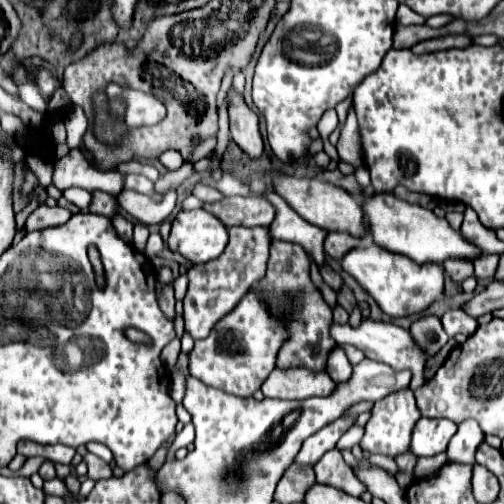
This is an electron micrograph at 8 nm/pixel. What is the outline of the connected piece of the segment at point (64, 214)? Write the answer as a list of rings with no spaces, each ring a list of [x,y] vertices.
[[[40,205],[36,211],[32,211],[26,219],[26,231],[38,231],[38,229],[46,229],[46,227],[56,227],[66,223],[72,217],[72,213],[68,209],[62,207],[46,207]]]

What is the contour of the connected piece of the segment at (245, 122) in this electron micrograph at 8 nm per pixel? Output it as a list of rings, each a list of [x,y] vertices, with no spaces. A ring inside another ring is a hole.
[[[238,93],[230,95],[228,105],[230,115],[230,135],[234,143],[252,159],[260,157],[264,151],[264,143],[258,131],[258,115],[244,103],[244,97]]]

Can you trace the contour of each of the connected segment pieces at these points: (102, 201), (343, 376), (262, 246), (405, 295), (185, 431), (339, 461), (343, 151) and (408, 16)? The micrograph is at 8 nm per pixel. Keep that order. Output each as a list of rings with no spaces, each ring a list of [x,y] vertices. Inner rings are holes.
[[[92,191],[92,203],[90,203],[90,213],[104,215],[108,219],[114,219],[118,215],[118,203],[112,195],[102,193],[102,191]]]
[[[336,347],[336,349],[332,351],[332,357],[330,357],[330,361],[328,361],[326,373],[328,373],[336,383],[344,383],[344,381],[348,381],[348,379],[352,377],[352,365],[348,363],[342,347]]]
[[[230,227],[230,241],[224,249],[224,253],[204,265],[194,265],[188,271],[188,293],[184,297],[184,321],[186,331],[194,341],[208,337],[212,327],[226,317],[238,301],[248,293],[248,289],[258,281],[258,277],[264,275],[266,261],[268,261],[268,229],[266,227]]]
[[[378,245],[350,249],[342,257],[340,265],[390,317],[406,317],[420,313],[428,305],[432,305],[434,299],[444,291],[444,269],[440,265],[418,265],[410,257],[402,257],[400,253],[392,253]]]
[[[189,423],[184,426],[181,432],[176,434],[175,440],[172,443],[166,459],[167,461],[171,461],[175,457],[175,453],[179,448],[187,447],[188,445],[192,444],[195,439],[195,429],[192,423]]]
[[[338,449],[328,451],[314,465],[314,473],[316,473],[316,483],[320,483],[320,485],[330,485],[330,487],[340,489],[340,491],[354,495],[354,497],[360,497],[364,491],[360,481],[356,481],[356,477],[352,477],[352,471],[346,465],[346,461],[342,459]]]
[[[348,109],[348,119],[340,131],[338,139],[338,155],[344,163],[350,163],[354,169],[362,165],[362,153],[360,153],[360,135],[358,135],[358,125],[356,125],[356,115],[354,109]]]
[[[400,5],[398,7],[398,13],[396,13],[396,21],[400,25],[424,25],[426,23],[426,17],[422,17],[420,13],[412,11],[408,5]]]

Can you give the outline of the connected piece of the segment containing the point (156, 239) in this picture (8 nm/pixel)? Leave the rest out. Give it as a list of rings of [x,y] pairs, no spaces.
[[[152,231],[152,233],[150,233],[150,239],[148,239],[148,245],[146,245],[146,257],[156,255],[162,247],[164,247],[164,245],[162,245],[160,233],[158,233],[158,231]]]

